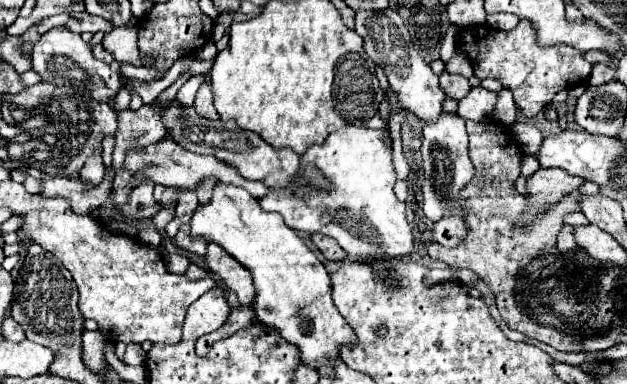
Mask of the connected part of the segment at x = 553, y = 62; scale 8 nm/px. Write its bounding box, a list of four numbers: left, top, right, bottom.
[458,21,592,117]

